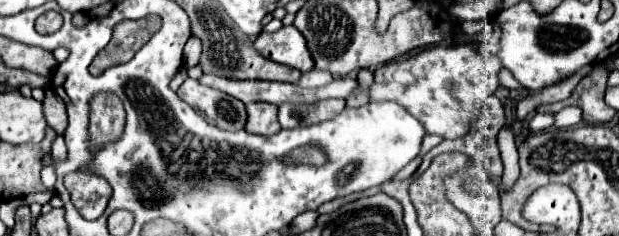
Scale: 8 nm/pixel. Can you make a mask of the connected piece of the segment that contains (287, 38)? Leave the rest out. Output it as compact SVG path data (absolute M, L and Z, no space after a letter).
M291 25L281 27L277 33L263 31L255 41L253 47L267 59L273 59L275 63L299 69L299 71L311 71L313 59L309 55L305 37Z

